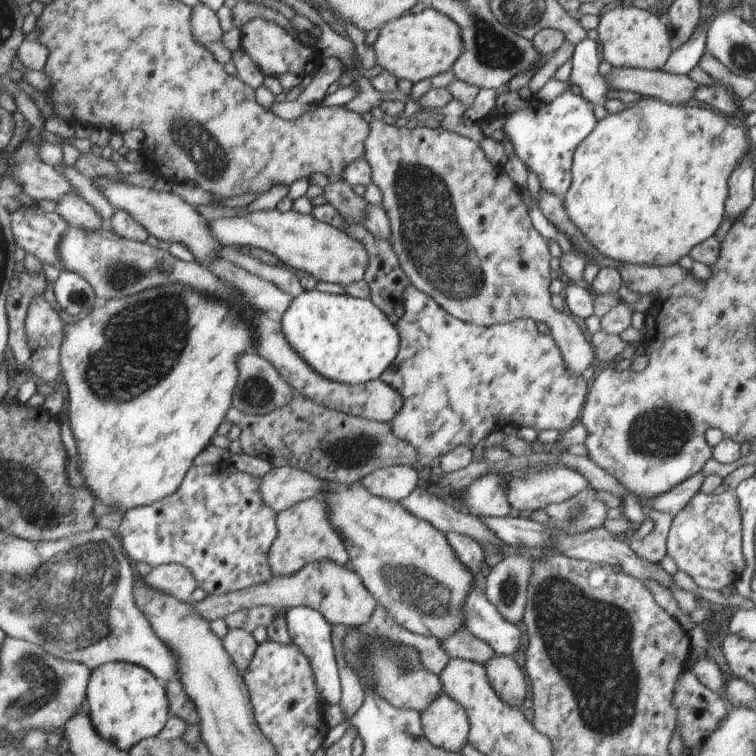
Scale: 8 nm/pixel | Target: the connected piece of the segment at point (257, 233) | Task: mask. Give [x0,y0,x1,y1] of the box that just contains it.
[208,209,368,288]

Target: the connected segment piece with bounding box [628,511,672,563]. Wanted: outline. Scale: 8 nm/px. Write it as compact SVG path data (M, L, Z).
M652 511L649 516L654 522L651 532L641 539L632 538L628 547L641 560L658 563L666 554L666 536L672 516L657 511Z

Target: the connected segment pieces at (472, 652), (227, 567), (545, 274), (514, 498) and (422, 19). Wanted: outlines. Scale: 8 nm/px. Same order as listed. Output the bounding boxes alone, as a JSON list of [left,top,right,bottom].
[[440,629,495,665],[118,462,278,595],[363,118,593,375],[506,465,589,510],[372,6,464,84]]

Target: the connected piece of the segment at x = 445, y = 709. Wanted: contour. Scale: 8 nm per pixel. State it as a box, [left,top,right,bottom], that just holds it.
[419,692,468,753]

